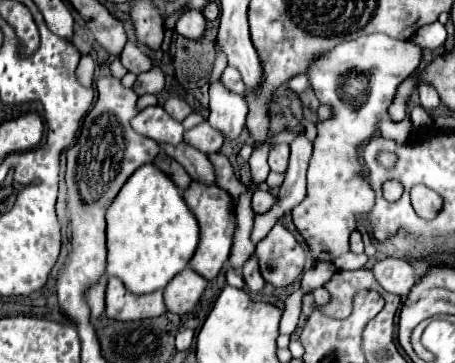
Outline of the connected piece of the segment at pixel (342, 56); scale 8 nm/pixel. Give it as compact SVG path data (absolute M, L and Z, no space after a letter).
M373 33L341 43L311 63L307 71L309 83L321 105L331 107L331 119L317 125L319 135L307 171L307 197L293 207L291 219L315 261L319 261L319 257L333 261L337 255L345 253L349 249L349 233L355 229L355 217L369 213L375 203L375 193L361 173L361 145L377 133L395 137L399 145L403 145L407 137L411 139L411 119L395 123L387 109L399 83L413 75L421 57L423 49L413 41L399 41L383 33Z

